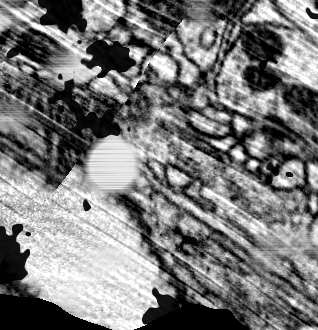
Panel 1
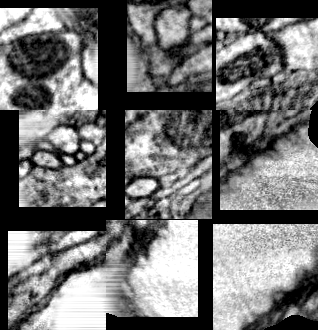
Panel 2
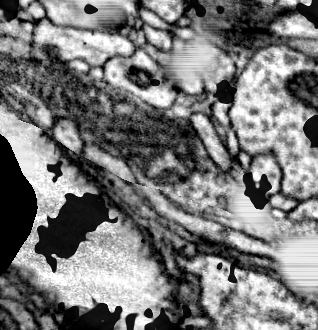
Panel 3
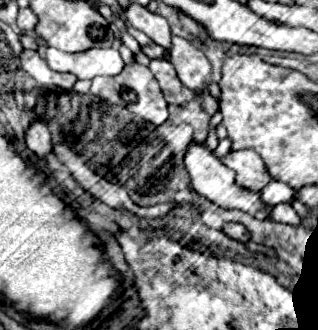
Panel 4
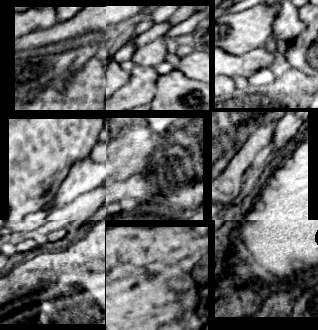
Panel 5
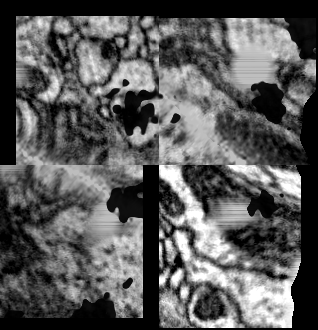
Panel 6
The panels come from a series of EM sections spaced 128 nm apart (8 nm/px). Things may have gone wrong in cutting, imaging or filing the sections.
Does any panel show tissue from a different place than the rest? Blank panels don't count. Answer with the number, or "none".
none

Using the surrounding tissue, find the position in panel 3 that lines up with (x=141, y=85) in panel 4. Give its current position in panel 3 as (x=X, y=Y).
(x=158, y=73)

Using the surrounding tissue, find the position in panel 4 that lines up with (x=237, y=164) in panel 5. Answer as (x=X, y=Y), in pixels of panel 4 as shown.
(x=76, y=166)

